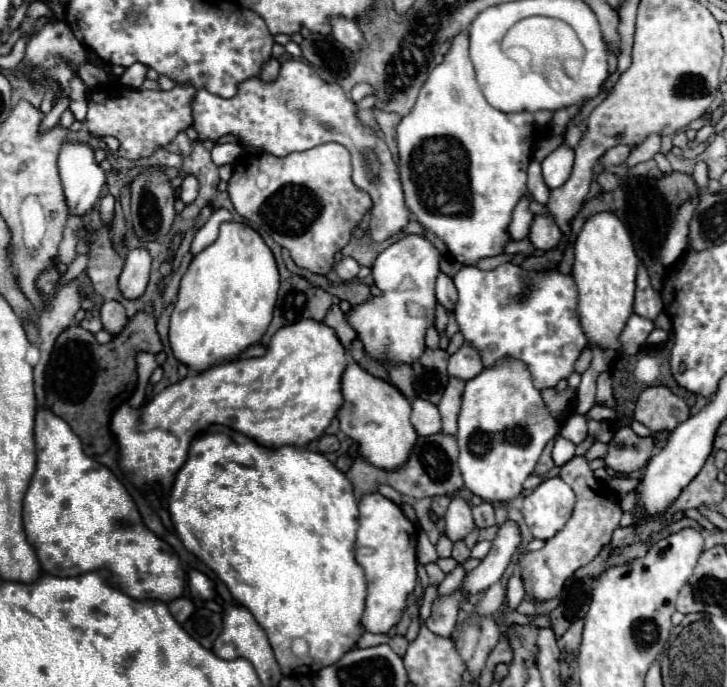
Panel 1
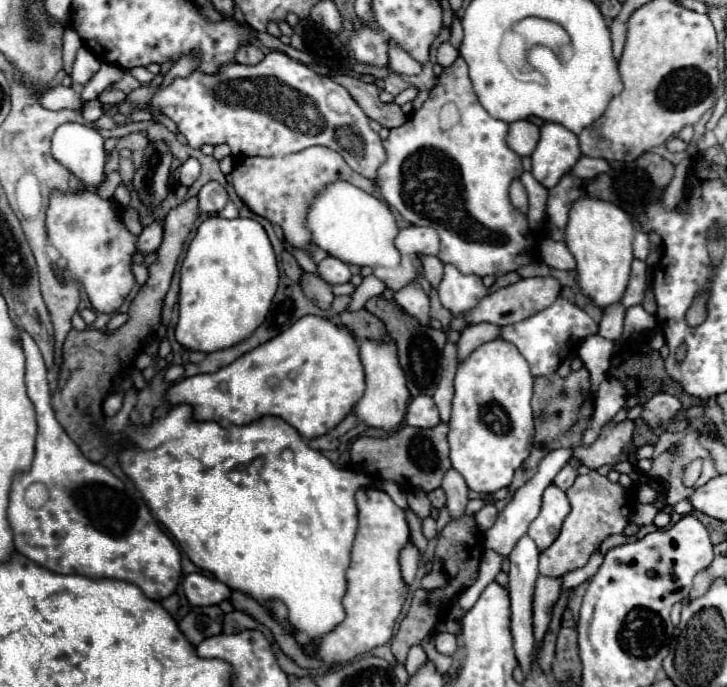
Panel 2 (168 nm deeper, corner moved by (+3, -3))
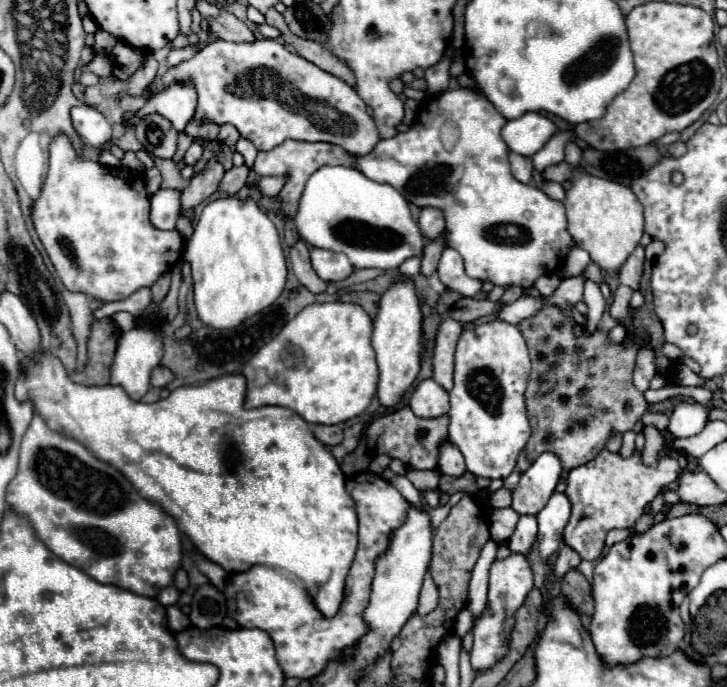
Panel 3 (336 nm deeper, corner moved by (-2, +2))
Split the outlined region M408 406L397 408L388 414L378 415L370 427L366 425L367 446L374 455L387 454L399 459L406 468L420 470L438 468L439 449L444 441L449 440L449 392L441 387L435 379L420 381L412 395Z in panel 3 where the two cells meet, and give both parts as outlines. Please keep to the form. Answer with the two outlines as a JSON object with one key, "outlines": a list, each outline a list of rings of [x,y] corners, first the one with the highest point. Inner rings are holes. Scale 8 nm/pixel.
{"outlines":[[[[435,379],[420,381],[408,401],[408,408],[416,417],[432,419],[449,413],[449,392]]],[[[407,406],[397,408],[388,414],[378,415],[370,427],[366,425],[364,433],[367,436],[367,446],[374,455],[387,454],[393,459],[399,459],[406,468],[420,470],[438,468],[439,449],[444,441],[449,440],[448,414],[432,419],[416,417]]]]}

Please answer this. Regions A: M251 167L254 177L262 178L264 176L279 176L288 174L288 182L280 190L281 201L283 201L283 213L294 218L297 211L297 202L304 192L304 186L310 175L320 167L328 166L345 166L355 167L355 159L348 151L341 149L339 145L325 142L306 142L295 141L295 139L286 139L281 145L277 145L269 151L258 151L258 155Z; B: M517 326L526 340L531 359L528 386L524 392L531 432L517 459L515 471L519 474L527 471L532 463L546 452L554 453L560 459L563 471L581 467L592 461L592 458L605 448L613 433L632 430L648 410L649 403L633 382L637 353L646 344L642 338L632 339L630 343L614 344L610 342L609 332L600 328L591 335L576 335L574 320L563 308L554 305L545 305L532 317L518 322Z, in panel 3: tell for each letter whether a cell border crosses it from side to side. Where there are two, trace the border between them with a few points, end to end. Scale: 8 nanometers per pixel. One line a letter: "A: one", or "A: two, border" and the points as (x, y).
A: one
B: one

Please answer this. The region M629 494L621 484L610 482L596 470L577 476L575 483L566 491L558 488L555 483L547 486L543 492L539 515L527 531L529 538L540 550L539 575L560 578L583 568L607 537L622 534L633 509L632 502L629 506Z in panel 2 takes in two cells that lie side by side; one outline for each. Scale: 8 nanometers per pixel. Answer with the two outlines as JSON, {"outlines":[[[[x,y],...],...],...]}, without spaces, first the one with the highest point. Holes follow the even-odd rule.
{"outlines":[[[[596,470],[577,476],[575,483],[566,490],[571,513],[565,518],[555,542],[539,553],[539,575],[560,578],[573,570],[583,568],[607,537],[622,534],[629,523],[633,509],[632,502],[629,506],[629,496],[627,496],[629,494],[630,492],[621,484],[610,482],[606,476],[599,475]]],[[[551,483],[543,492],[539,515],[531,522],[527,531],[538,550],[543,551],[555,542],[565,518],[570,513],[571,506],[566,491]]]]}

